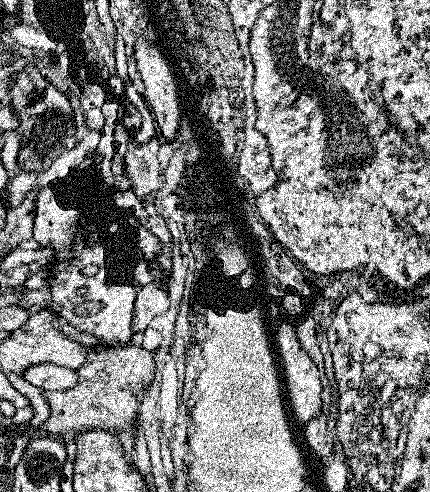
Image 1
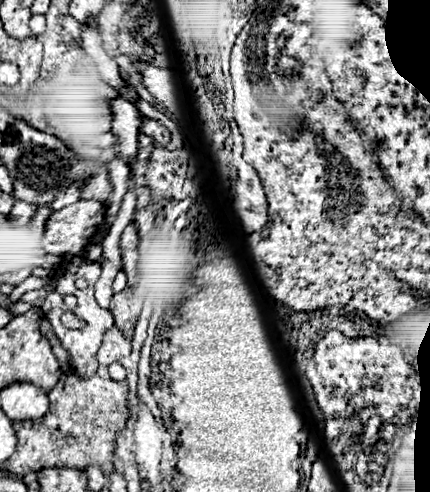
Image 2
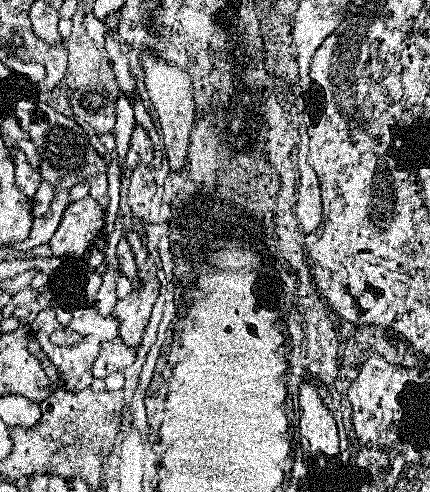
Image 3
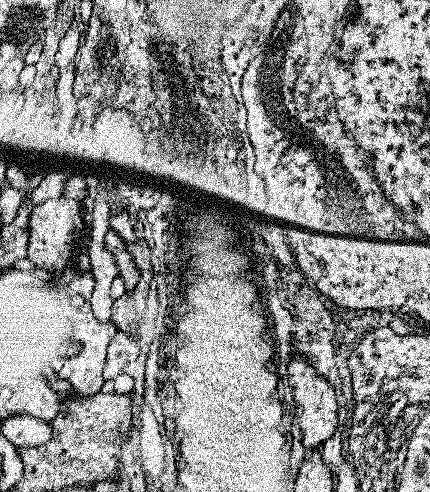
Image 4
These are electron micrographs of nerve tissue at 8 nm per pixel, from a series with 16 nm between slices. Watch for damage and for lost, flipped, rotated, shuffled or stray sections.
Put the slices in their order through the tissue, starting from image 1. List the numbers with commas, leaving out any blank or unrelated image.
1, 4, 2, 3

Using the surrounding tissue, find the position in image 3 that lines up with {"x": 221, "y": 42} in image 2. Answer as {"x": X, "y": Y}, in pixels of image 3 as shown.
{"x": 301, "y": 43}

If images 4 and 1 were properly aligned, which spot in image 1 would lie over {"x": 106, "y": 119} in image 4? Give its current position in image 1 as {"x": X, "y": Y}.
{"x": 141, "y": 44}

